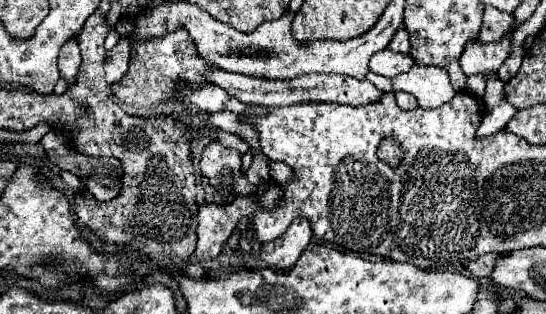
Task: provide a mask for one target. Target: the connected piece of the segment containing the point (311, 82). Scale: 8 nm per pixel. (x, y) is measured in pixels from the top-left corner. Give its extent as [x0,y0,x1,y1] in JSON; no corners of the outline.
[207,69,385,107]

